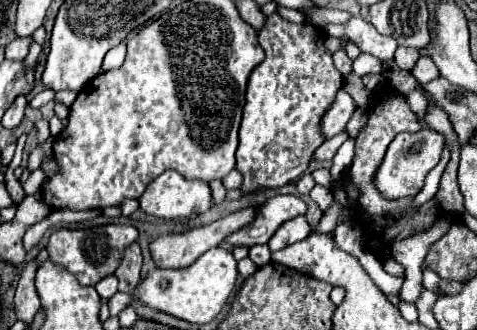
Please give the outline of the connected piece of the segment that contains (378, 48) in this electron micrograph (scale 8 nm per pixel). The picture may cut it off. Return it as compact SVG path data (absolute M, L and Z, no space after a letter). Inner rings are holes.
M353 16L345 24L327 24L325 32L327 36L335 36L335 38L349 38L353 44L359 46L361 52L373 54L379 60L393 60L393 54L397 50L395 38L381 36L369 22L357 16Z

